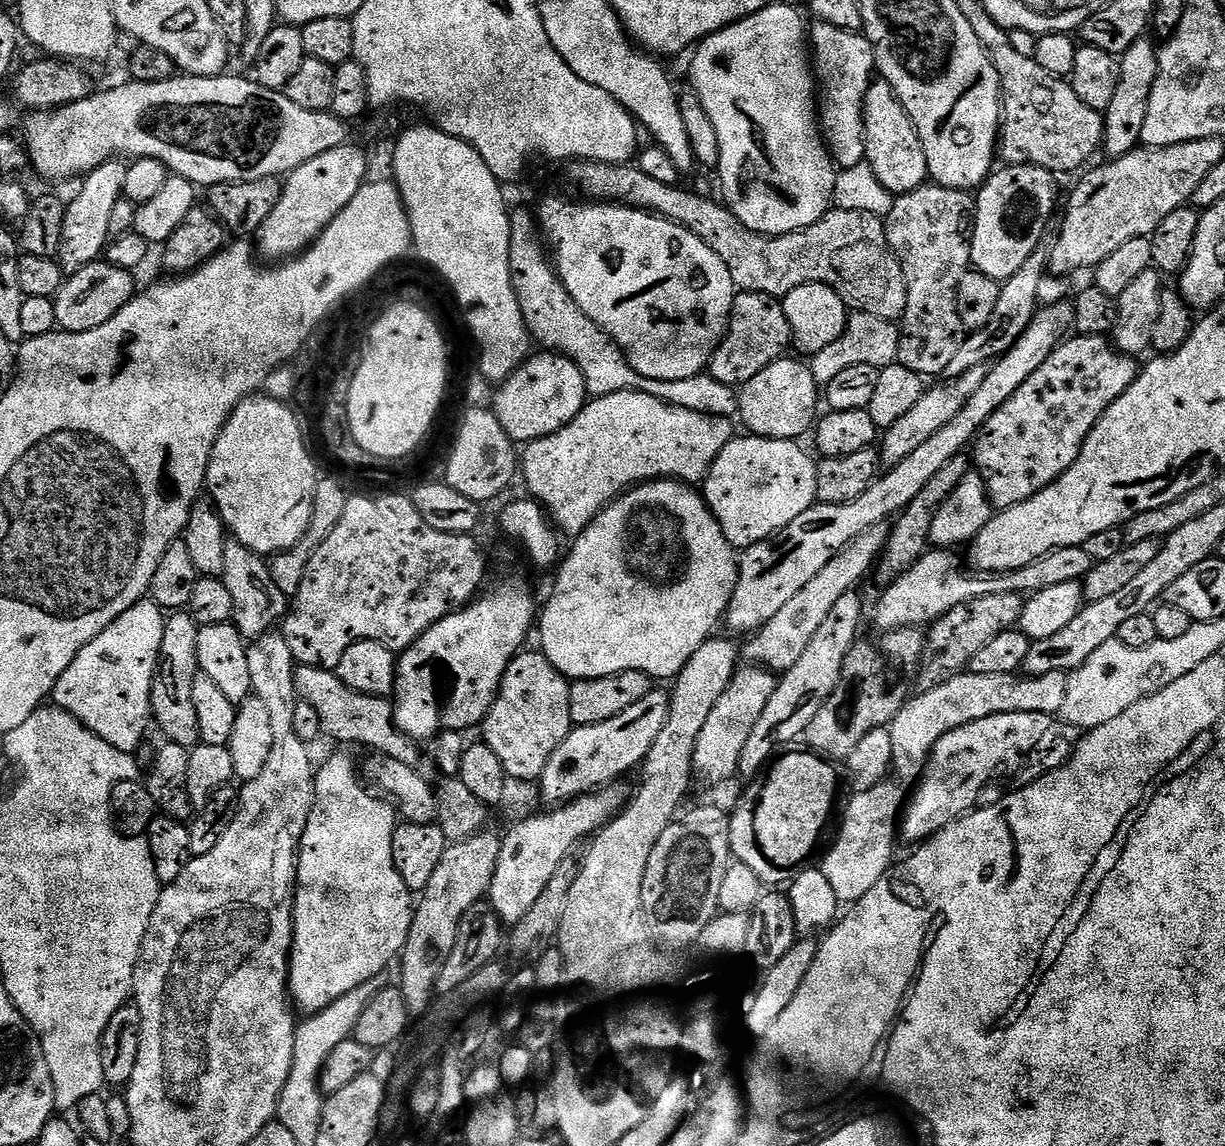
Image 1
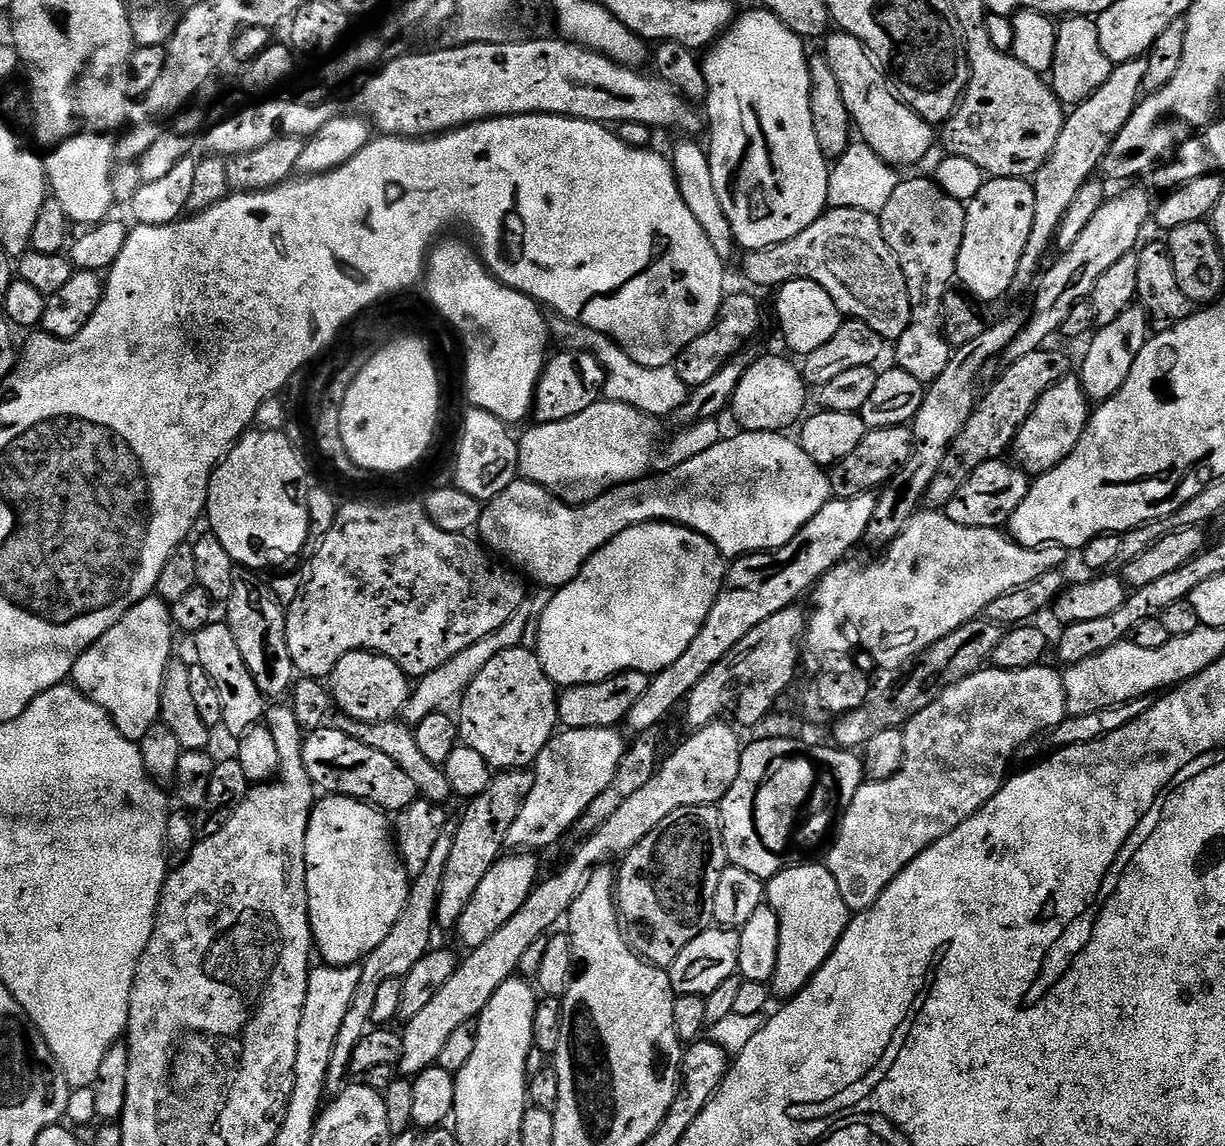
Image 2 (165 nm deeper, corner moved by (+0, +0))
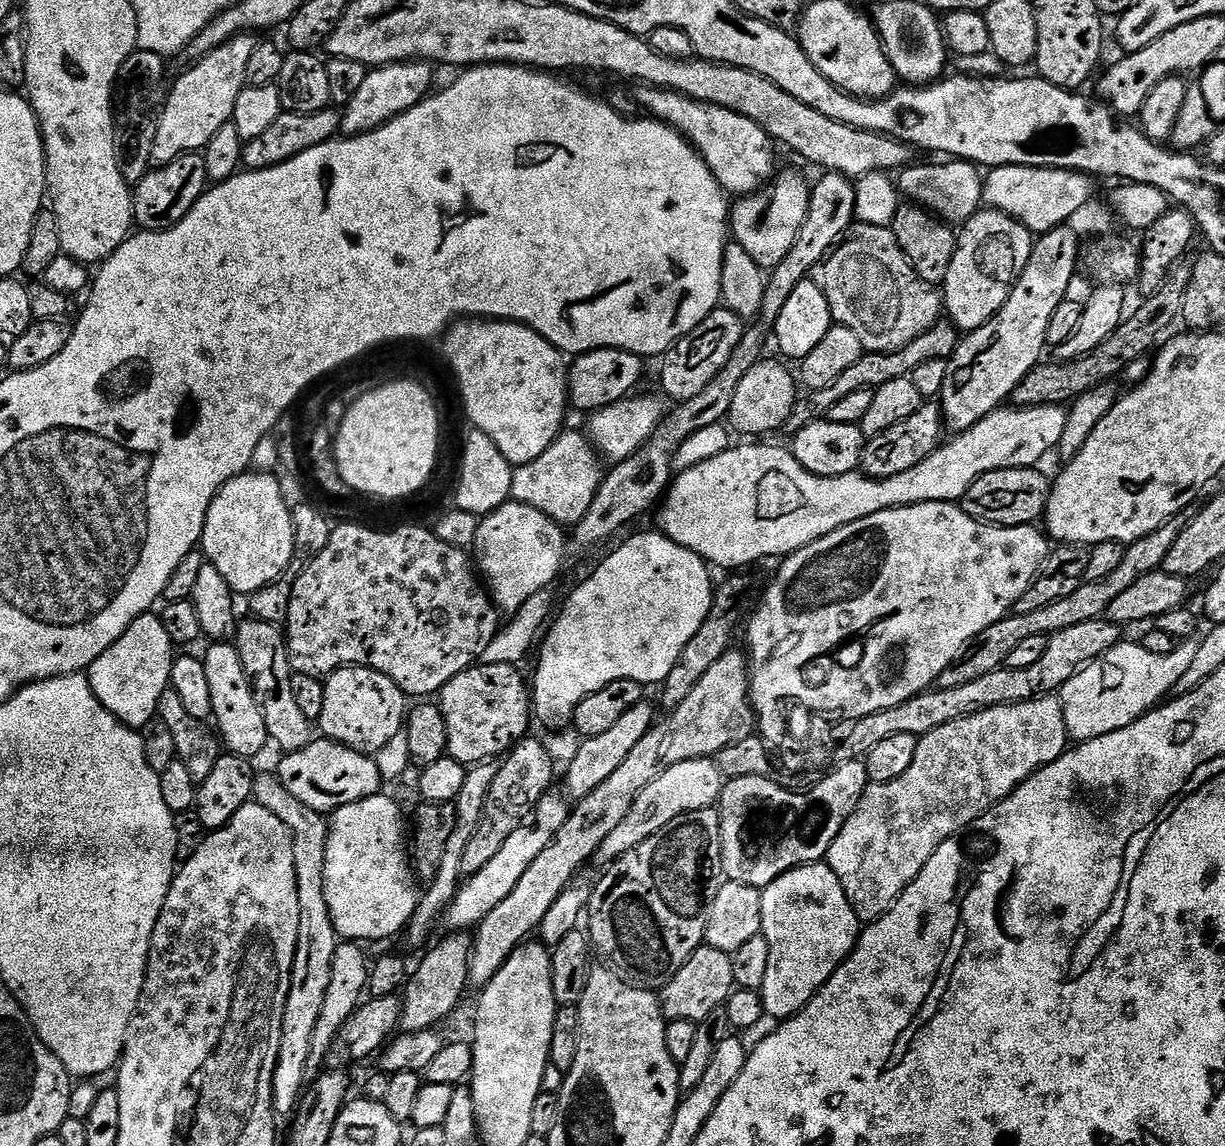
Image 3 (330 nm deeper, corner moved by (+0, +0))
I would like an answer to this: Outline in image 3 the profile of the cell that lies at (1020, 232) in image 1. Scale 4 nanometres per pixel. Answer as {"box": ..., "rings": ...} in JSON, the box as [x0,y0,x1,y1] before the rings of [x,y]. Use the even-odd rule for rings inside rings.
{"box":[942,207,1034,333],"rings":[[[989,207],[973,214],[959,229],[954,258],[950,262],[950,270],[946,270],[946,278],[942,285],[942,308],[947,319],[951,320],[961,333],[978,330],[996,318],[1006,298],[1010,298],[1016,279],[1020,277],[1030,258],[1033,239],[1034,234],[1025,224]]]}

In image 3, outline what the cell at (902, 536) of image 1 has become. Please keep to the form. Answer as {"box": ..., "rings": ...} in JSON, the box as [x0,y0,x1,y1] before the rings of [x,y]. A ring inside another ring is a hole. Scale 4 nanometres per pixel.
{"box":[1011,262,1191,406],"rings":[[[1184,262],[1176,264],[1166,283],[1156,292],[1151,293],[1145,299],[1148,301],[1133,316],[1131,313],[1122,321],[1118,330],[1114,330],[1114,334],[1110,334],[1110,338],[1106,338],[1106,342],[1102,342],[1102,346],[1098,346],[1098,350],[1090,350],[1090,354],[1086,354],[1077,360],[1051,362],[1052,364],[1041,363],[1030,374],[1026,374],[1026,378],[1022,378],[1020,385],[1012,392],[1011,403],[1016,406],[1034,404],[1068,406],[1082,394],[1099,388],[1101,384],[1115,381],[1114,378],[1119,372],[1120,375],[1127,373],[1129,366],[1136,360],[1145,359],[1149,355],[1147,352],[1150,351],[1149,353],[1151,353],[1161,343],[1160,335],[1175,320],[1181,319],[1185,294],[1189,288],[1191,277],[1191,265]]]}

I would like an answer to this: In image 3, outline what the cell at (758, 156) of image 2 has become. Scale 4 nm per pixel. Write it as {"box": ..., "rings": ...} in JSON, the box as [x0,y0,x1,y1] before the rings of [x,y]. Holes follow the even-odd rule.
{"box":[730,172,810,270],"rings":[[[792,172],[789,176],[783,174],[777,175],[763,190],[752,192],[749,196],[741,196],[731,205],[730,208],[730,232],[734,237],[735,243],[742,246],[742,250],[746,250],[746,254],[750,254],[750,258],[754,258],[754,262],[758,262],[758,266],[765,270],[771,270],[778,266],[778,262],[782,262],[782,258],[786,258],[786,254],[790,254],[790,246],[794,246],[794,242],[798,238],[798,230],[802,230],[802,222],[806,222],[806,210],[808,209],[808,193],[810,191],[809,181],[804,181],[798,173]]]}

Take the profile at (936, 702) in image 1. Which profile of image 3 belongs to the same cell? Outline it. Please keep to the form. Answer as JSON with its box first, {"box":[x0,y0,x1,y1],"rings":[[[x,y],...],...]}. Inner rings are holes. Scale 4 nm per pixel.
{"box":[826,695,1070,922],"rings":[[[1055,695],[1040,696],[1037,700],[1030,702],[987,708],[978,714],[958,718],[958,722],[946,722],[946,726],[938,726],[938,730],[930,730],[930,734],[919,737],[918,754],[914,754],[914,763],[910,766],[910,770],[906,770],[906,774],[902,774],[902,778],[894,778],[894,782],[869,783],[854,814],[850,814],[846,826],[842,826],[838,838],[834,838],[828,851],[826,863],[834,870],[834,874],[838,874],[838,882],[842,882],[842,890],[846,890],[846,898],[850,898],[850,906],[854,906],[856,917],[862,922],[871,922],[885,916],[898,902],[898,898],[904,893],[906,886],[910,886],[910,882],[914,882],[914,878],[918,878],[918,874],[922,874],[922,866],[926,866],[926,862],[930,862],[930,858],[934,858],[934,850],[938,850],[938,846],[942,846],[942,842],[946,842],[951,836],[961,835],[965,830],[971,829],[977,818],[990,811],[999,800],[1005,800],[1020,783],[1030,779],[1038,769],[1054,763],[1069,747],[1069,744],[1070,737],[1066,730],[1066,718],[1062,714],[1062,706]]]}

